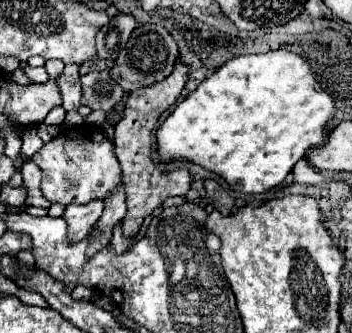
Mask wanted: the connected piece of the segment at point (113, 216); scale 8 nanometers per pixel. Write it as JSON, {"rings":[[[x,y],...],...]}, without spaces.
{"rings":[[[117,184],[117,188],[103,200],[105,202],[105,210],[103,210],[103,216],[99,218],[97,222],[97,228],[103,230],[101,236],[97,236],[93,242],[91,242],[91,256],[95,252],[99,252],[99,248],[103,248],[103,244],[107,244],[111,240],[111,230],[113,226],[123,220],[127,208],[125,208],[125,184]]]}

